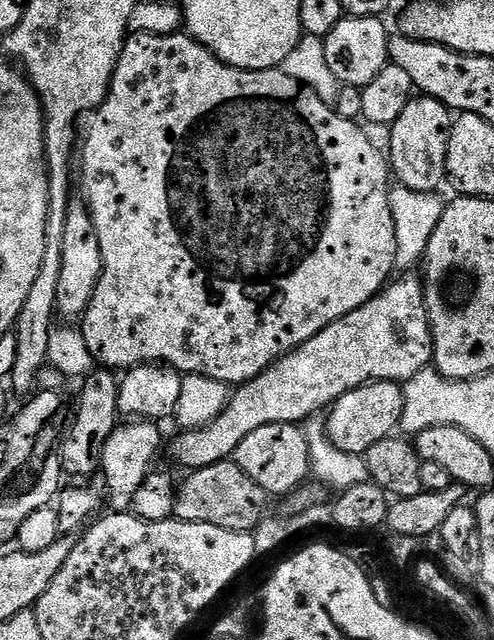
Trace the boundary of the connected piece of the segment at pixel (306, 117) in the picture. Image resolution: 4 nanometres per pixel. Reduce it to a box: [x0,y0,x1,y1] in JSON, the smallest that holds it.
[78,32,398,388]

